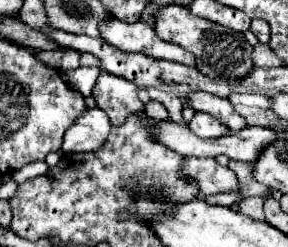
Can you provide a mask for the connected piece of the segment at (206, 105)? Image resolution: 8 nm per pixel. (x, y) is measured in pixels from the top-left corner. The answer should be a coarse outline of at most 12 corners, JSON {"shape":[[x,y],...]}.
{"shape":[[196,91],[184,99],[194,111],[224,121],[232,133],[246,127],[226,97]]}

